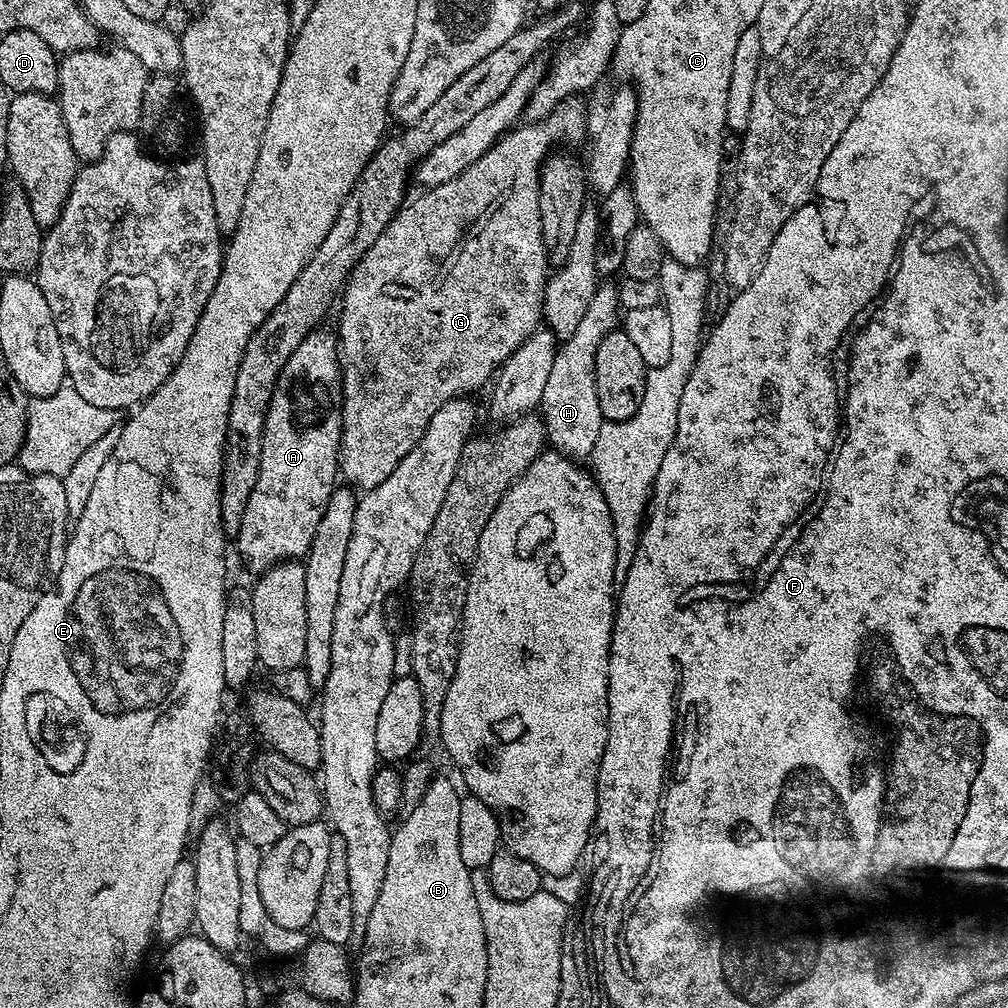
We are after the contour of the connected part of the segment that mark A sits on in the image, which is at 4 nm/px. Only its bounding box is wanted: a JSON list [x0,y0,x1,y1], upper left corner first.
[234,330,344,574]

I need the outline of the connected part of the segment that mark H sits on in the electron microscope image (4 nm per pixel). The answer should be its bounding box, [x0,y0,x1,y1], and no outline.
[538,282,622,457]

